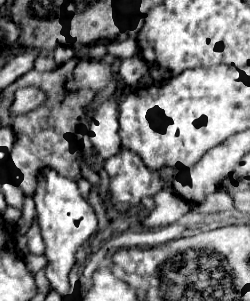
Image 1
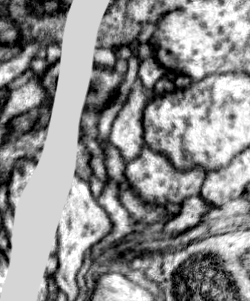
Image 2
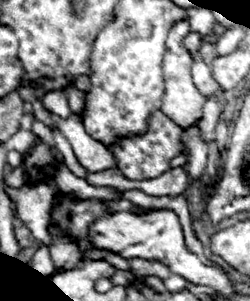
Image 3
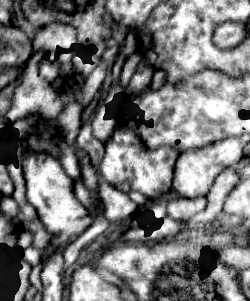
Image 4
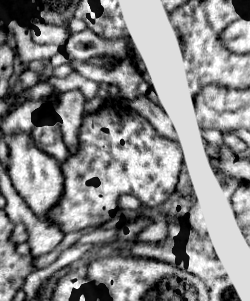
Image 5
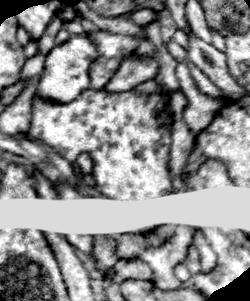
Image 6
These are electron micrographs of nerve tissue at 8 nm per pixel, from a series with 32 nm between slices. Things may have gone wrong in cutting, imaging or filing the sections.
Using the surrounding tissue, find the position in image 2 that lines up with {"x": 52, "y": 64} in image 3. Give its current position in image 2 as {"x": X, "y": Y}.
{"x": 182, "y": 49}

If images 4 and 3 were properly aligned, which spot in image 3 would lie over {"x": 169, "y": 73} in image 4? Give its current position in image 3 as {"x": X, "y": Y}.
{"x": 85, "y": 73}

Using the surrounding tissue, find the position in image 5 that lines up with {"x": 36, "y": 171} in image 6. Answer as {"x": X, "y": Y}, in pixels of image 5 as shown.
{"x": 107, "y": 249}

